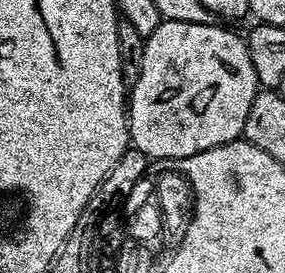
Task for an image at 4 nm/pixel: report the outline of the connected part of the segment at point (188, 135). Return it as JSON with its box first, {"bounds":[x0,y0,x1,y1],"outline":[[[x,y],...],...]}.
{"bounds":[128,21,260,163],"outline":[[[162,21],[156,31],[145,38],[138,78],[132,81],[128,93],[128,116],[130,145],[144,151],[146,158],[173,163],[181,157],[239,140],[245,134],[248,111],[252,111],[260,86],[245,40],[232,30],[222,28],[221,24]]]}

